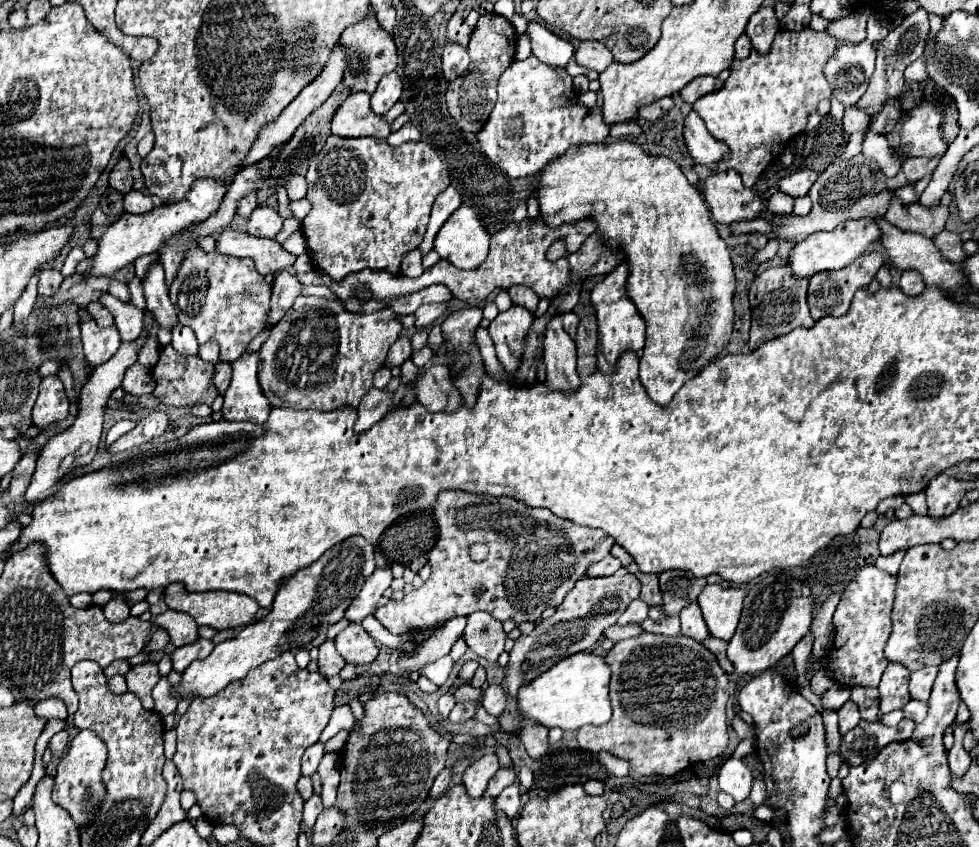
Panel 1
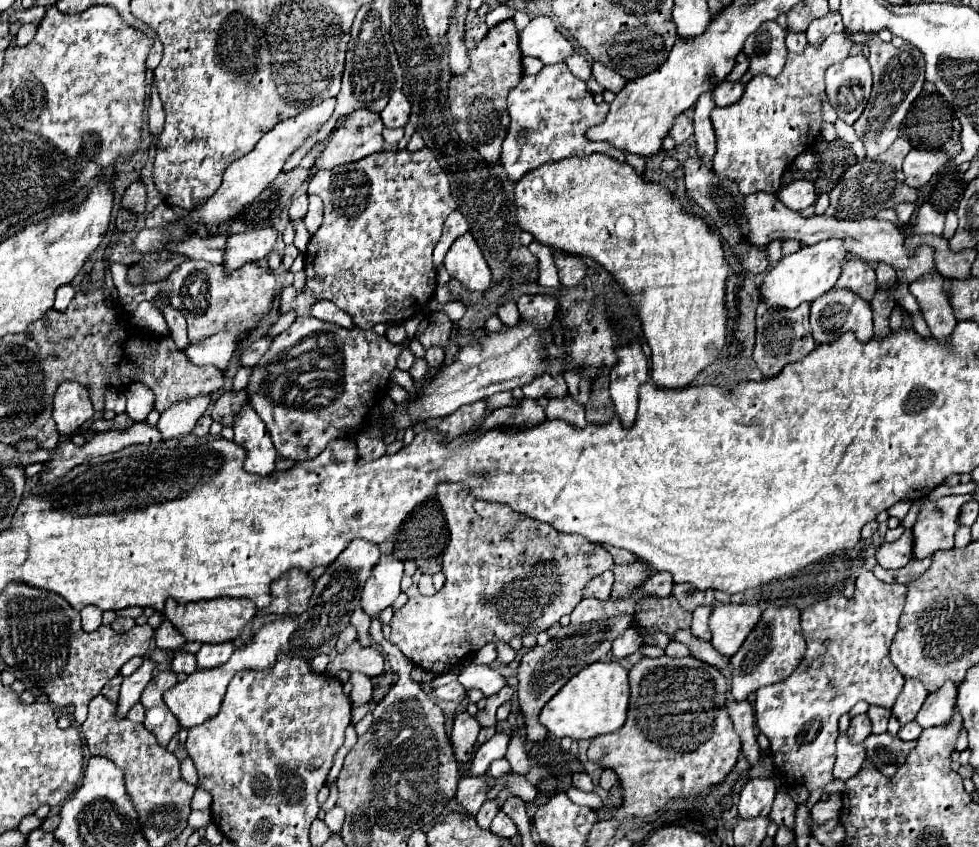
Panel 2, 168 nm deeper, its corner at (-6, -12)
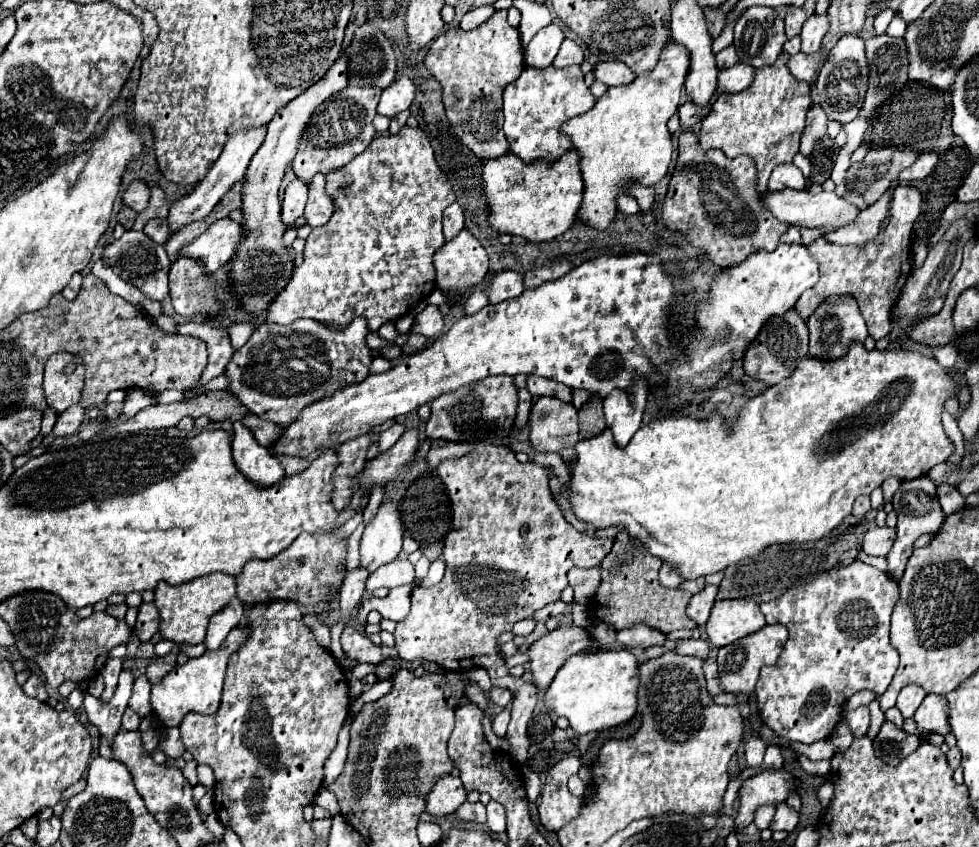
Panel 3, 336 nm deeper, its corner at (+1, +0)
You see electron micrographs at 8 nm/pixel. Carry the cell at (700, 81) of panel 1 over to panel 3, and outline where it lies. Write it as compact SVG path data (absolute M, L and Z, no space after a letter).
M737 63L731 69L721 69L719 71L719 85L727 91L727 93L739 93L743 89L747 89L755 79L755 67L745 65L745 63Z

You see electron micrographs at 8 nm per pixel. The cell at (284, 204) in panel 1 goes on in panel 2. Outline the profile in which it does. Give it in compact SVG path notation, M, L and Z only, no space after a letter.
M294 219L292 225L296 227L296 237L294 237L294 245L304 253L306 247L308 247L308 241L310 241L310 233L306 231L304 227L304 221L302 219Z

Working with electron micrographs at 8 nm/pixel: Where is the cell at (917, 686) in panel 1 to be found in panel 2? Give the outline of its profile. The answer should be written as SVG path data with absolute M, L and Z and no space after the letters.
M946 681L938 691L928 693L916 717L918 725L926 729L932 725L944 725L946 721L950 721L954 699L956 699L956 685L952 681Z

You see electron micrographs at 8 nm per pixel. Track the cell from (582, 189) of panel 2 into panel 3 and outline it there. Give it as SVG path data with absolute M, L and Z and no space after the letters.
M567 151L555 163L535 161L527 165L513 153L505 153L499 159L479 161L483 165L481 183L489 207L489 227L493 231L541 243L561 237L575 223L583 197L579 155L575 151Z

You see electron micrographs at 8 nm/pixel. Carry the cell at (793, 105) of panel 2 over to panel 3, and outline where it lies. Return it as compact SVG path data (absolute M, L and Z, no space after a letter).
M783 53L775 61L775 65L757 69L755 81L745 91L735 93L735 95L725 95L725 93L719 95L715 99L715 103L711 105L711 113L701 123L699 141L701 141L703 149L721 149L727 157L749 155L755 159L757 173L759 173L759 183L757 183L759 191L767 189L767 181L769 181L769 175L771 175L775 165L793 161L795 153L799 151L799 139L801 139L801 133L805 129L805 115L809 111L809 105L811 105L809 83L799 81L791 75L791 71L787 69L787 59L789 59L789 55Z

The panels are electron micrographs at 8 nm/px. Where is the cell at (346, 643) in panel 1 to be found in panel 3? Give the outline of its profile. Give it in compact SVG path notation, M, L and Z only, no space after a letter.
M347 625L341 635L343 651L349 659L355 659L357 663L381 663L381 647L377 647L367 635L359 633L353 625Z

